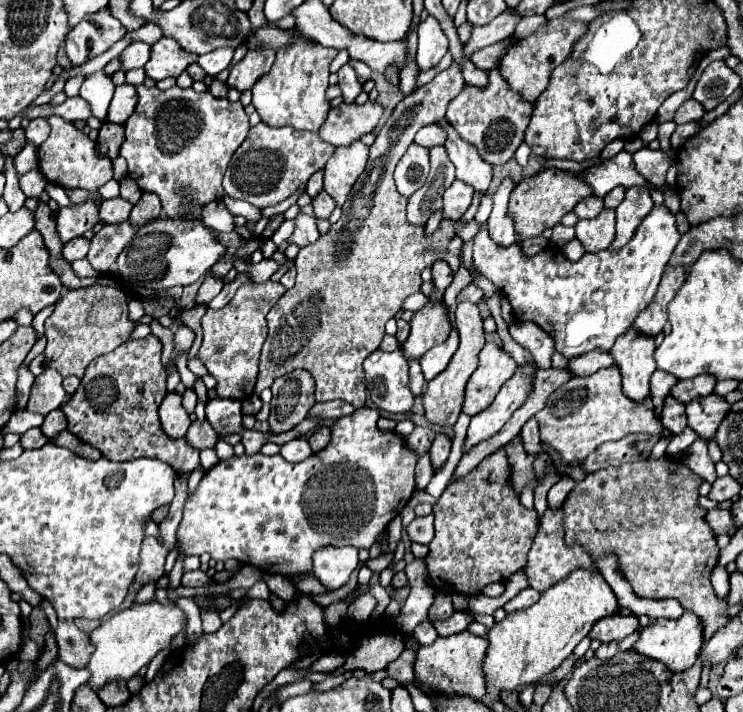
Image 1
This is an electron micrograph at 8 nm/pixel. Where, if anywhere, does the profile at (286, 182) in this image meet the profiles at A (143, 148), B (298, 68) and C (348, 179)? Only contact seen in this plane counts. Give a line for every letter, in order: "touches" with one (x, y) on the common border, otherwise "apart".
A: touches (230, 159)
B: touches (288, 126)
C: touches (329, 158)

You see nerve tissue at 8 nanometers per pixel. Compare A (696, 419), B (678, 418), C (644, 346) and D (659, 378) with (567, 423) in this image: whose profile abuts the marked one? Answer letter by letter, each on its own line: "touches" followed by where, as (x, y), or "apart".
A: apart
B: touches (661, 422)
C: touches (622, 387)
D: touches (654, 406)

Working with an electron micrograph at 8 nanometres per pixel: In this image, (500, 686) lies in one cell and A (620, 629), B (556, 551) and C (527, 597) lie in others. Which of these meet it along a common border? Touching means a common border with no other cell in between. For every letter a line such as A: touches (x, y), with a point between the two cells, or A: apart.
A: touches (600, 619)
B: touches (568, 575)
C: touches (528, 607)

